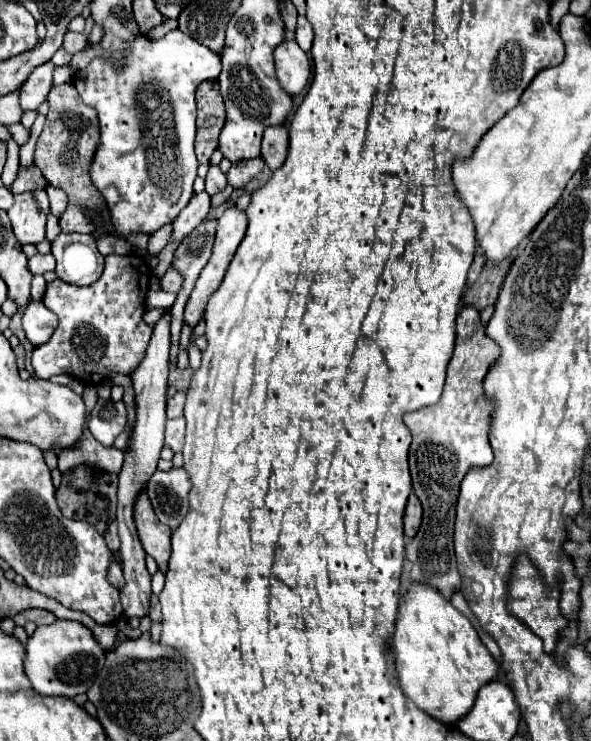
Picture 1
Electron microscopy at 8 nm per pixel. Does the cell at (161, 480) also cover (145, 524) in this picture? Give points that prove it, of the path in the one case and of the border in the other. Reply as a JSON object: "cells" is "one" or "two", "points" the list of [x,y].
{"cells":"two","points":[[145,488],[158,519],[173,530]]}

